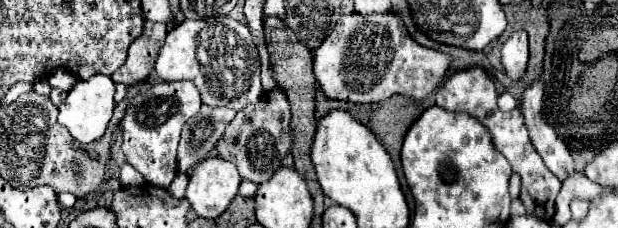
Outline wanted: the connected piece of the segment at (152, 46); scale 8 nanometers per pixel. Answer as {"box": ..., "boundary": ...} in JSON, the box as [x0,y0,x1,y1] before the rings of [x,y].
{"box":[111,21,167,87],"boundary":[[[145,21],[143,35],[139,39],[135,39],[135,43],[131,43],[127,61],[123,63],[123,67],[119,71],[115,71],[111,75],[113,81],[123,83],[127,87],[131,87],[139,81],[145,81],[149,77],[149,73],[153,71],[153,67],[155,67],[157,53],[163,47],[165,31],[167,31],[165,23]]]}

